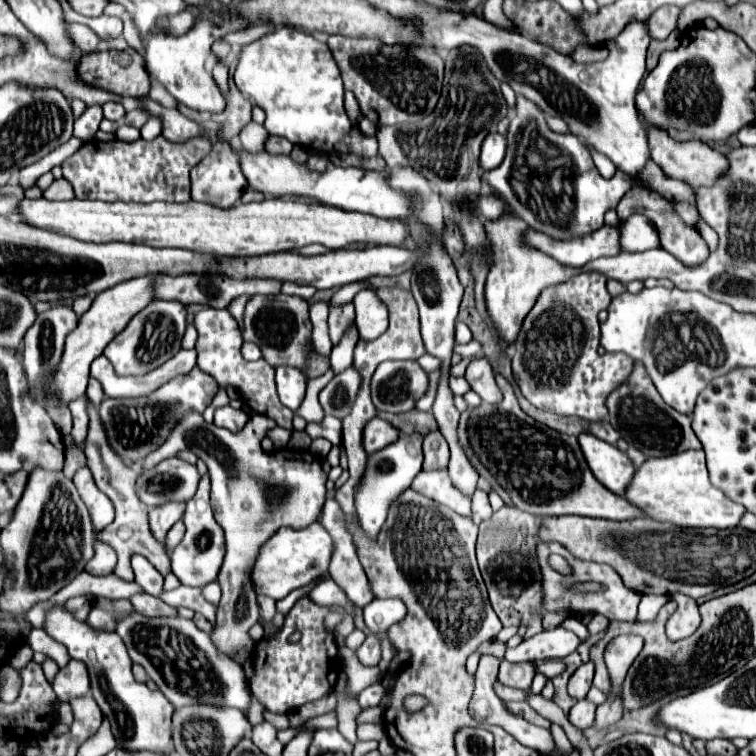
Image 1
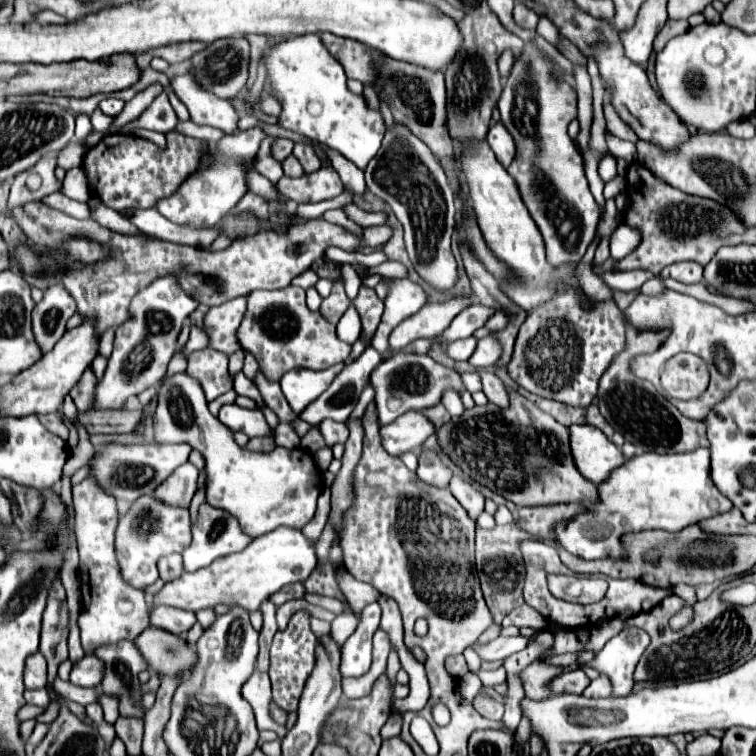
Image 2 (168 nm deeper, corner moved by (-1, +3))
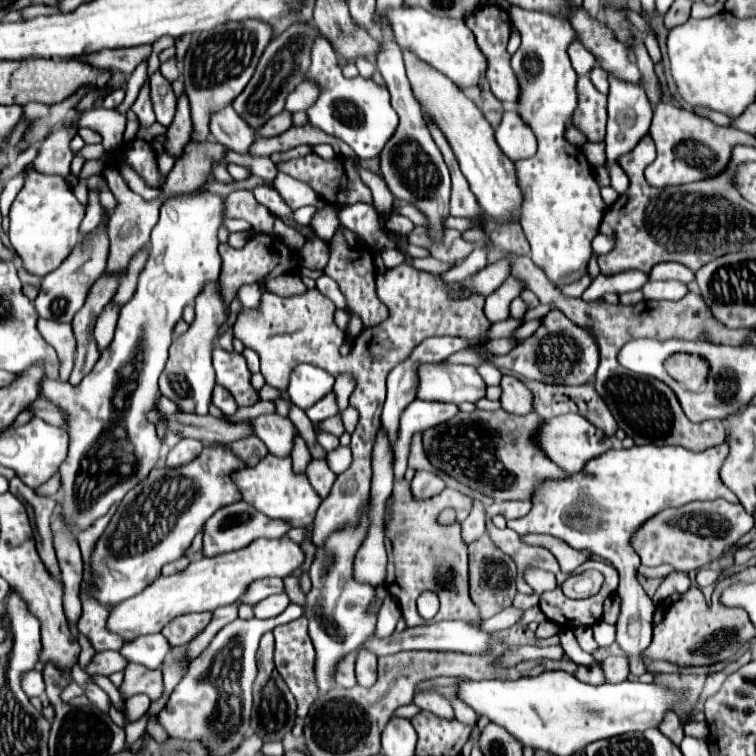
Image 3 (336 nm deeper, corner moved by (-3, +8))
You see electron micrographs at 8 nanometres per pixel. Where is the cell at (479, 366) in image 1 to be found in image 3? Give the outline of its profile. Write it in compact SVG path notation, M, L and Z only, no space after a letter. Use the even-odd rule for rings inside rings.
M505 375L501 379L501 407L507 411L507 413L513 413L513 415L525 415L527 411L533 409L533 399L531 399L531 391L527 391L527 387L511 377L511 375Z

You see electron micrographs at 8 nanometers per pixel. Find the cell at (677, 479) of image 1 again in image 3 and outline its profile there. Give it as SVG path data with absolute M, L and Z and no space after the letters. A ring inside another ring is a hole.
M641 445L641 447L631 447L631 449L611 449L607 455L601 455L599 459L587 463L587 467L579 475L571 475L559 483L543 483L539 487L539 495L535 495L533 503L535 507L531 509L529 515L521 519L507 521L507 527L517 531L519 535L529 535L529 533L547 533L557 539L563 539L569 547L577 551L587 551L595 557L601 557L603 561L611 561L611 565L619 571L621 583L617 589L617 595L621 599L621 613L615 623L617 627L617 645L625 653L629 661L629 673L631 675L643 675L643 659L641 653L651 641L651 619L655 613L655 605L651 597L643 591L641 583L637 581L637 567L639 567L639 555L635 555L635 549L631 545L633 533L653 515L659 511L671 509L671 507L683 507L685 503L691 501L715 501L715 499L727 499L731 503L738 503L736 495L731 489L727 489L721 479L719 479L719 467L723 459L727 457L727 445L717 445L711 449L705 449L701 453L693 453L685 447L657 447L657 445Z

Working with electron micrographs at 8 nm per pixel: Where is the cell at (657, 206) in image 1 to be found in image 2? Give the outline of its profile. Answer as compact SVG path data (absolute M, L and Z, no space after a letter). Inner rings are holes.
M677 262L677 264L663 268L659 278L661 280L673 278L673 280L683 282L683 284L697 284L703 280L703 268L697 266L695 262Z

